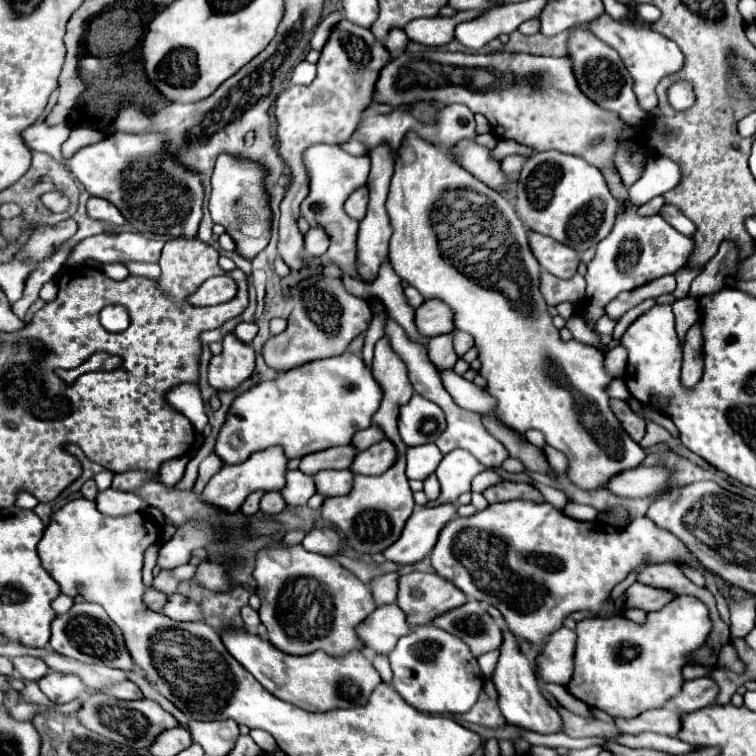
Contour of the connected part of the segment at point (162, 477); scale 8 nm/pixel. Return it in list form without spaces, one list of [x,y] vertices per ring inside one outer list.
[[[188,455],[180,457],[180,459],[172,459],[172,461],[164,461],[164,465],[160,465],[158,469],[158,481],[164,487],[176,487],[176,483],[182,479],[186,463],[188,463]]]

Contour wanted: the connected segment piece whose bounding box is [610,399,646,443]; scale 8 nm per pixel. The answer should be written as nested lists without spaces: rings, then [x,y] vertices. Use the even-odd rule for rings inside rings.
[[[610,399],[610,405],[612,405],[612,413],[616,413],[616,419],[620,421],[622,429],[632,437],[632,441],[640,443],[640,439],[644,437],[644,425],[646,425],[646,419],[640,417],[640,415],[634,415],[628,407],[626,401],[620,401],[620,399]]]

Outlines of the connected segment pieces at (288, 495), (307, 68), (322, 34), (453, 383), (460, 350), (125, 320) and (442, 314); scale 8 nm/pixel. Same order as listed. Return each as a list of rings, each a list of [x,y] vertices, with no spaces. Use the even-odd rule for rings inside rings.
[[[298,469],[286,473],[286,485],[280,491],[280,495],[284,497],[288,507],[304,505],[314,493],[316,493],[316,489],[314,489],[314,481],[310,475],[300,473]]]
[[[302,61],[300,65],[296,65],[296,69],[292,69],[290,85],[310,85],[314,77],[316,77],[316,65]]]
[[[326,21],[324,25],[318,25],[318,27],[316,27],[316,31],[314,31],[314,35],[312,35],[312,41],[310,41],[310,49],[320,51],[320,49],[324,47],[328,35],[330,35],[330,23]]]
[[[452,369],[448,371],[440,371],[444,387],[448,389],[448,393],[452,395],[452,399],[456,403],[462,403],[464,409],[476,411],[476,413],[486,413],[486,415],[494,415],[492,407],[494,407],[494,399],[484,393],[482,387],[476,387],[474,383],[462,379],[460,375],[456,375]]]
[[[454,329],[454,331],[452,331],[452,337],[454,337],[454,349],[456,349],[458,357],[462,357],[462,355],[474,345],[474,339],[468,337],[468,333],[464,333],[464,331]]]
[[[106,305],[100,313],[100,321],[108,331],[124,331],[130,323],[130,317],[122,305]]]
[[[436,299],[424,301],[424,305],[416,309],[416,327],[428,339],[450,333],[454,329],[452,311],[442,301],[436,301]]]

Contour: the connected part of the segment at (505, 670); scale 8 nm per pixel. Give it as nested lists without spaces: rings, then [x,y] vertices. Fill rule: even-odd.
[[[504,629],[504,641],[502,641],[500,651],[502,651],[502,655],[500,655],[500,661],[496,665],[496,671],[494,671],[492,681],[496,685],[496,691],[498,691],[498,707],[500,707],[502,715],[504,715],[504,719],[506,719],[506,723],[508,725],[514,725],[514,727],[520,727],[520,729],[528,729],[528,731],[540,733],[540,735],[560,733],[562,731],[562,717],[540,695],[540,685],[536,681],[532,663],[528,661],[526,655],[522,655],[518,651],[516,637],[508,629]]]

